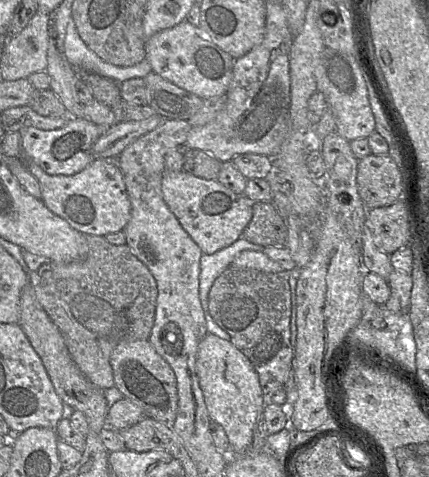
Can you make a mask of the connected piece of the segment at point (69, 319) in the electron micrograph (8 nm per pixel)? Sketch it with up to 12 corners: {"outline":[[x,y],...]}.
{"outline":[[127,244],[28,274],[74,363],[104,390],[149,339],[158,288]]}

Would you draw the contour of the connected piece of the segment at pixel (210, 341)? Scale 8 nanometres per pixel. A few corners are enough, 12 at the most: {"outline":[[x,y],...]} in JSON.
{"outline":[[207,333],[196,372],[230,453],[249,452],[266,404],[250,360]]}

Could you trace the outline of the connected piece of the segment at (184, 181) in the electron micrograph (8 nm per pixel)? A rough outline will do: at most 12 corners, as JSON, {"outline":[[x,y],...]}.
{"outline":[[166,170],[169,210],[203,254],[242,237],[254,202]]}

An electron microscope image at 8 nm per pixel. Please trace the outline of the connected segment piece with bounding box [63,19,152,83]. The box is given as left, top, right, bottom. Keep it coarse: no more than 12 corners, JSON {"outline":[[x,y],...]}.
{"outline":[[72,19],[63,55],[76,70],[117,83],[152,72],[143,60],[131,67],[103,61],[80,38]]}

